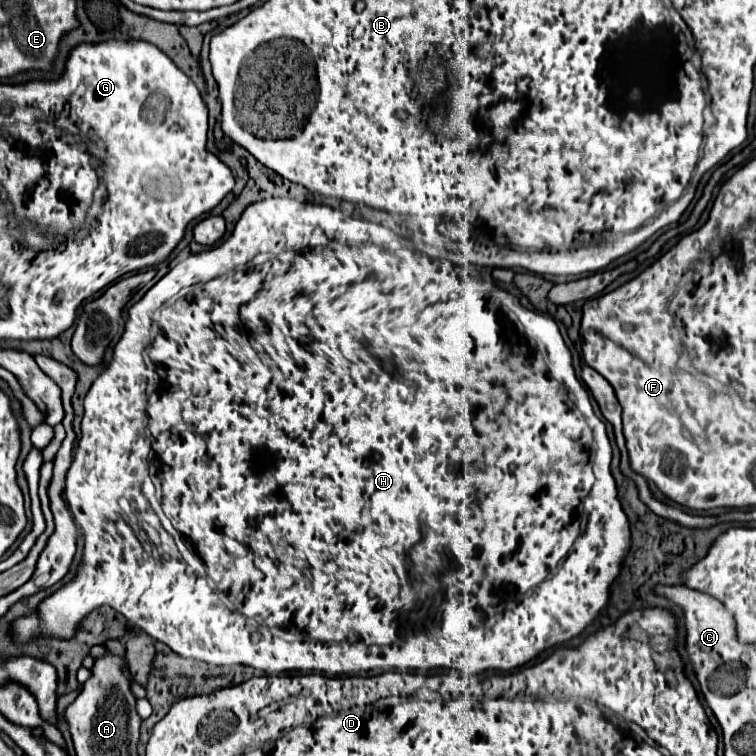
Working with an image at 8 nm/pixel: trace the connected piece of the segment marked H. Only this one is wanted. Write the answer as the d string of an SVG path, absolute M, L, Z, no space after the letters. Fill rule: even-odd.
M268 198L268 200L262 200L262 202L250 204L242 212L240 220L236 222L236 228L234 228L232 236L226 242L222 242L220 246L210 250L191 254L184 262L176 264L160 282L156 282L150 288L150 292L138 304L134 304L128 310L126 330L124 330L120 342L114 348L114 358L108 364L108 368L96 378L96 382L92 384L90 392L84 398L82 438L78 442L78 450L74 454L74 462L72 462L68 474L66 474L64 494L66 494L66 500L68 500L68 506L70 506L70 510L74 514L76 524L84 530L84 542L86 544L84 544L82 562L80 562L80 566L76 570L76 576L70 582L62 584L54 594L44 598L38 604L36 610L30 610L28 614L16 618L10 624L8 636L10 636L10 640L14 644L28 644L28 642L38 640L38 638L72 640L80 632L80 622L94 608L106 604L106 606L112 606L116 612L120 612L130 624L134 624L140 630L144 630L146 634L150 634L154 640L166 642L176 654L186 656L186 658L204 660L204 662L216 664L216 666L246 664L246 666L254 666L254 668L258 668L258 670L262 670L266 674L322 672L322 674L328 674L328 676L368 674L368 672L370 674L372 672L380 674L380 672L388 672L388 670L430 670L430 668L456 668L456 670L462 670L466 674L478 674L478 672L484 672L484 670L512 670L516 666L522 666L522 664L530 662L532 658L536 658L542 650L578 636L596 618L596 614L606 606L608 586L618 576L620 562L622 562L622 558L624 558L624 554L628 550L630 524L628 524L626 514L622 512L622 506L620 506L620 500L618 500L616 482L611 473L612 447L605 423L595 415L589 393L587 389L584 389L575 374L574 368L572 368L572 358L570 358L570 352L568 352L568 348L566 348L566 344L564 344L564 340L560 336L558 326L554 324L554 320L550 316L538 316L538 314L532 312L526 318L526 322L528 322L528 326L536 326L538 324L536 334L534 334L536 342L532 342L532 338L524 338L524 342L516 342L516 338L512 338L512 342L508 342L508 334L504 334L504 322L524 322L524 320L520 320L516 316L516 310L512 310L508 306L510 302L502 302L502 298L512 300L506 292L498 290L492 282L486 282L482 278L470 276L470 266L460 266L460 264L450 262L448 254L444 250L434 250L434 254L428 256L428 254L420 252L410 240L404 240L404 238L396 236L394 232L390 232L386 228L384 228L384 234L388 234L388 238L380 238L380 224L358 220L358 218L350 218L350 216L342 214L340 210L332 210L330 206L304 204L304 202L290 200L290 198ZM190 286L194 286L190 292L178 294L180 290L190 288ZM154 340L156 342L158 340L166 342L166 348L164 346L154 346L154 360L150 360L148 354L150 354L150 348L152 348ZM144 412L148 414L147 425L150 428L150 433L147 433L147 427L144 428ZM151 451L152 481L148 470L148 456L150 456ZM154 486L156 486L158 499L155 496ZM134 507L135 511L144 515L145 523L138 524L140 529L132 529L127 524L127 516L134 515ZM162 510L170 518L172 526L182 536L186 536L184 540L192 548L189 552L189 563L187 563L181 553L168 556L168 554L162 552L160 532L152 526L152 514L158 516L157 514L163 514ZM584 511L590 513L588 514L588 520L586 520L588 528L584 528L584 532L580 532L580 514L584 514ZM256 564L264 564L264 572L260 568L256 568Z

